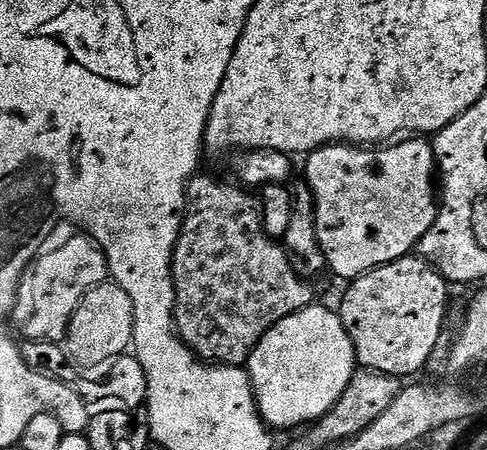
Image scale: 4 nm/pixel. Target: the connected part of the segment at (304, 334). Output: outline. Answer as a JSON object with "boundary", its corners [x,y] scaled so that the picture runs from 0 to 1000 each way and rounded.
{"boundary":[[[657,678],[630,680],[626,689],[587,702],[587,711],[571,711],[571,720],[563,720],[563,729],[554,729],[546,747],[538,747],[538,756],[509,793],[505,820],[509,838],[517,842],[517,869],[526,873],[526,904],[532,907],[544,940],[569,958],[600,956],[606,947],[624,951],[678,920],[706,882],[723,838],[731,833],[735,807],[727,764],[696,696],[688,687],[671,689]]]}

